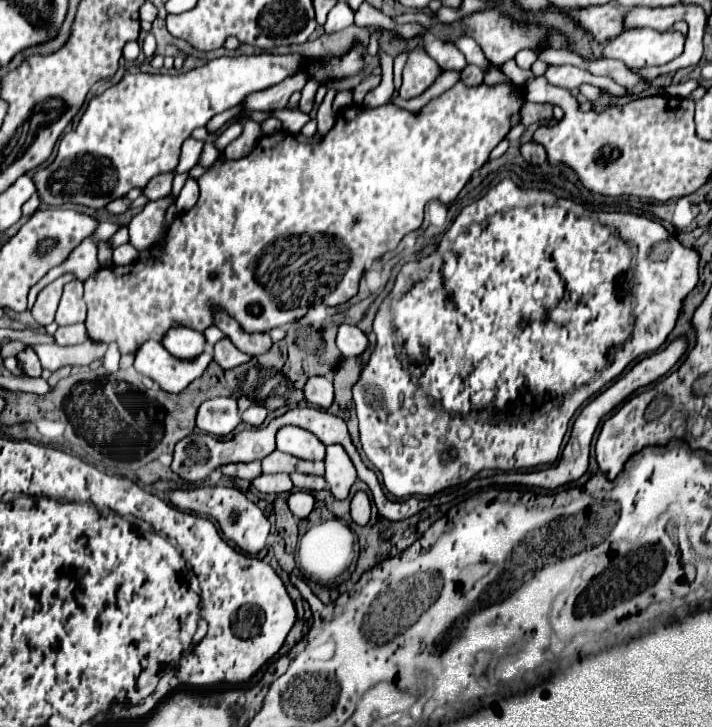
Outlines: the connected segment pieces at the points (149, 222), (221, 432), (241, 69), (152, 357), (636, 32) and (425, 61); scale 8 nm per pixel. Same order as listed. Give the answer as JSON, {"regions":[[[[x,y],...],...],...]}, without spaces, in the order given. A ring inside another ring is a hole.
{"regions":[[[[160,198],[148,202],[140,214],[132,218],[128,224],[130,230],[130,244],[136,250],[148,250],[154,240],[158,240],[160,232],[164,230],[164,210],[172,204],[168,198]]],[[[208,398],[196,412],[196,426],[212,436],[226,436],[238,426],[238,406],[234,398]]],[[[260,54],[260,56],[218,58],[202,68],[194,68],[180,76],[148,74],[148,72],[126,74],[116,86],[108,88],[106,92],[94,96],[88,102],[76,130],[66,132],[62,136],[54,162],[48,164],[46,168],[36,170],[32,180],[36,182],[36,192],[40,196],[40,202],[48,206],[60,206],[72,202],[90,208],[104,208],[108,202],[126,196],[132,188],[144,188],[154,176],[172,172],[176,168],[180,146],[186,138],[190,138],[192,130],[206,126],[214,114],[220,114],[240,104],[254,90],[264,90],[268,86],[274,86],[276,82],[282,82],[286,76],[294,74],[302,62],[304,58],[298,54],[290,54],[290,56]]],[[[144,342],[134,354],[134,368],[158,382],[162,390],[178,394],[206,370],[210,360],[212,354],[204,352],[200,358],[192,358],[192,362],[180,362],[180,358],[172,358],[160,342]]],[[[628,28],[606,46],[604,58],[622,60],[628,68],[642,68],[642,66],[654,66],[654,64],[662,66],[682,54],[684,40],[686,40],[686,36],[682,32],[674,32],[674,30],[658,32],[652,28]]],[[[414,48],[408,54],[408,62],[402,70],[402,86],[398,94],[406,100],[414,98],[420,92],[424,92],[438,76],[440,76],[438,64],[422,48]]]]}

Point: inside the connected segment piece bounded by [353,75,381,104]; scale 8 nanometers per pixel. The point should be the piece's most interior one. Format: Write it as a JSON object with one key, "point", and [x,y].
{"point":[359,92]}

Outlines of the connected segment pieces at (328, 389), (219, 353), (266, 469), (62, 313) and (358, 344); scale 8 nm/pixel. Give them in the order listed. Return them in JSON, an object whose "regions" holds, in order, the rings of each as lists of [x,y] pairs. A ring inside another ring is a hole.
{"regions":[[[[310,376],[308,382],[304,384],[304,400],[320,406],[320,408],[330,408],[334,400],[334,386],[330,376]]],[[[228,337],[220,340],[214,346],[214,360],[225,370],[250,361],[253,356],[240,352]]],[[[274,450],[272,454],[268,454],[268,458],[262,460],[262,472],[264,474],[272,474],[272,472],[294,472],[294,466],[296,466],[296,458],[290,456],[290,454],[284,454],[280,450]]],[[[74,278],[68,284],[64,284],[64,292],[56,310],[56,324],[64,326],[64,324],[76,324],[76,322],[84,322],[86,318],[86,302],[84,298],[84,286],[82,280]]],[[[340,324],[338,334],[336,334],[336,346],[342,352],[342,356],[346,356],[346,358],[360,356],[368,346],[368,338],[364,336],[364,332],[358,326]]]]}

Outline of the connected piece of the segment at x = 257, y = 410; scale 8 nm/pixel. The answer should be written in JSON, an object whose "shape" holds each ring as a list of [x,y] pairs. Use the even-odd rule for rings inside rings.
{"shape":[[[258,404],[258,406],[250,406],[250,408],[242,414],[242,420],[244,420],[246,424],[250,424],[250,426],[260,426],[260,424],[264,422],[266,414],[268,414],[268,410]]]}

